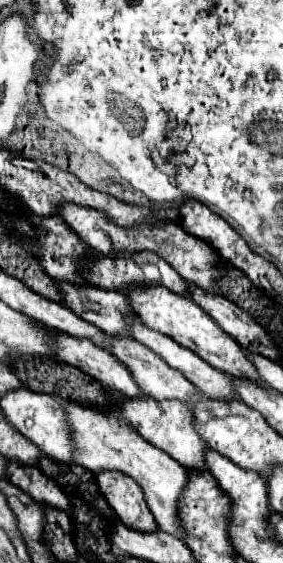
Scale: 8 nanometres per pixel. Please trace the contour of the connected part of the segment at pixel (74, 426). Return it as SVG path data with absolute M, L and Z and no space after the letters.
M67 405L67 415L71 417L71 431L77 447L75 461L95 475L103 471L119 471L135 479L145 493L145 501L155 515L159 529L185 541L187 533L179 521L179 501L189 483L189 471L165 451L147 443L121 417L99 417L99 413L91 413L91 409L79 409L79 405Z

